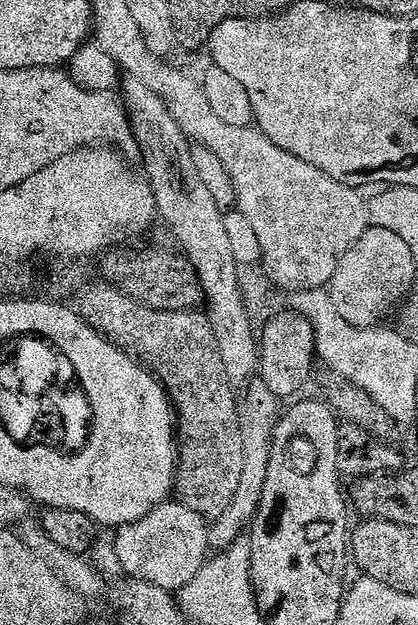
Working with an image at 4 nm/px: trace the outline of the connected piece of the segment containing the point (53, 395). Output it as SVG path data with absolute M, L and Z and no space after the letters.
M54 372L54 378L42 380L28 398L28 452L46 450L64 460L74 460L88 450L88 440L92 440L90 408L78 388L68 386L66 380Z

